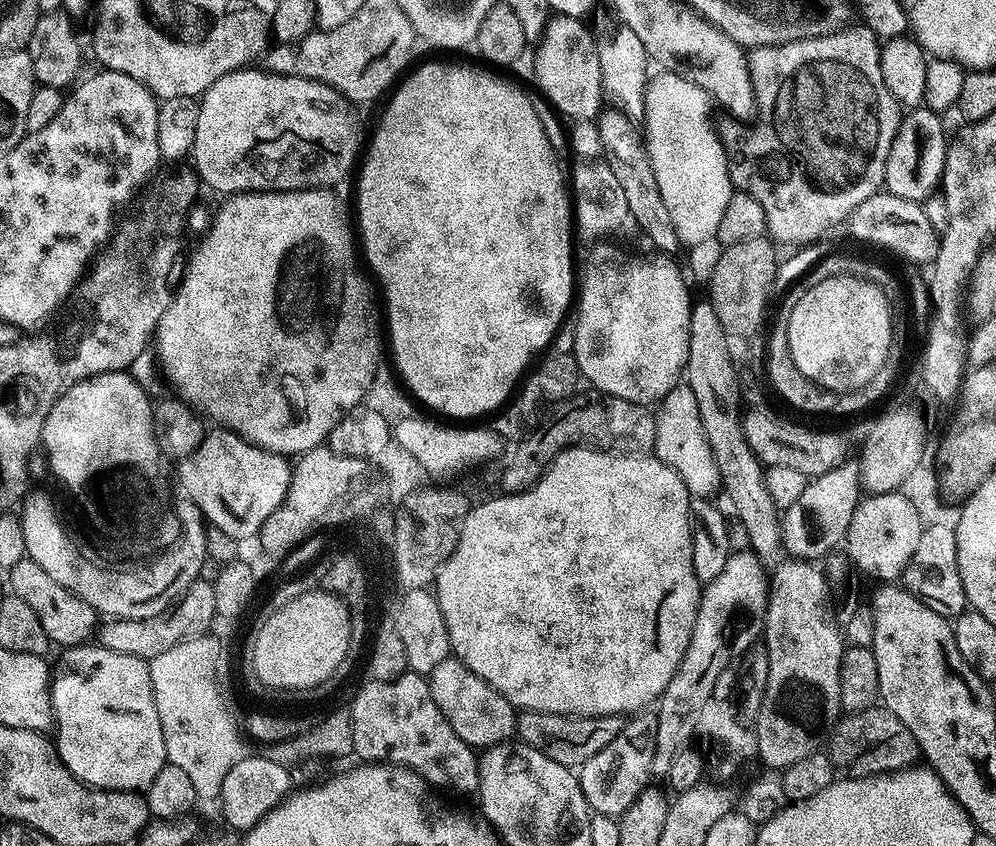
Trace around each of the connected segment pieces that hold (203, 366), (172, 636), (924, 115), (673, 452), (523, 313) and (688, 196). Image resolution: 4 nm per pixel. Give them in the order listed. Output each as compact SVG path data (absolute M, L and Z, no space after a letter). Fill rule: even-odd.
M299 188L296 192L241 190L229 195L225 199L228 201L214 212L210 223L203 229L204 237L197 242L196 249L188 260L188 269L185 270L180 285L175 285L169 306L154 331L154 352L158 357L159 367L160 364L164 367L169 382L176 387L175 395L209 421L212 419L216 423L213 425L223 426L227 431L236 433L249 444L264 448L267 452L303 454L312 448L321 447L327 441L330 430L337 428L340 419L349 415L363 401L376 368L382 363L382 312L378 307L378 296L358 259L358 240L354 235L353 217L352 220L348 217L347 206L334 193L332 188Z
M199 578L193 580L193 584L185 590L184 597L173 608L171 605L156 616L146 616L138 620L105 619L98 628L99 647L131 656L141 656L142 659L151 661L152 657L158 654L166 654L166 650L170 650L178 642L205 635L211 629L212 620L216 616L214 614L214 586L210 580Z
M923 106L909 111L900 121L890 154L884 167L884 188L892 196L922 202L935 191L935 184L944 174L944 159L948 153L944 140L944 124L937 113Z
M677 383L675 388L659 401L656 418L655 459L670 466L682 478L693 497L708 496L721 487L720 471L712 453L712 446L704 433L704 424L700 420L698 402L692 397L687 383ZM660 408L660 412L659 412Z
M424 64L421 68L414 68L395 85L394 91L387 97L389 100L384 108L384 117L372 136L372 145L369 148L367 145L366 155L358 168L360 189L356 192L356 208L360 211L358 236L362 241L362 256L366 264L368 259L370 272L372 267L371 275L374 280L376 275L378 288L380 283L382 304L386 309L386 336L392 339L392 356L396 359L394 368L399 379L408 383L407 391L412 391L426 407L436 412L445 412L448 416L480 416L483 412L492 414L513 395L532 355L540 351L543 353L543 348L555 338L568 312L568 303L571 300L573 303L573 201L570 199L566 176L560 173L560 164L556 161L559 160L558 154L550 146L550 138L546 138L542 122L538 122L538 114L534 114L529 93L524 93L518 85L508 80L499 80L488 72L467 68L464 64Z
M667 70L653 75L644 90L644 118L642 131L646 137L648 157L654 170L654 178L658 182L658 190L662 194L662 202L666 202L666 210L670 214L670 222L674 222L676 237L681 245L691 246L698 242L713 239L718 224L725 213L734 189L728 173L729 153L724 153L720 140L708 122L708 102L710 96L694 82L680 76L677 72Z

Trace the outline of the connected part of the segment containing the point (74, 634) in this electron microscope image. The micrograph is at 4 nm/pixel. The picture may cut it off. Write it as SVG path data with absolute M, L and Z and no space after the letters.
M27 558L14 562L12 568L7 569L8 584L11 595L22 598L22 602L28 603L34 610L34 615L38 617L38 622L42 622L42 630L46 630L49 641L53 645L60 644L61 649L75 648L83 645L88 635L93 635L98 624L98 614L86 602L82 602L66 586L58 586L38 562Z

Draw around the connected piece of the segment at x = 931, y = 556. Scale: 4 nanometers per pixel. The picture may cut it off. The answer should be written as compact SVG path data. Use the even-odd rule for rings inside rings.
M932 524L921 531L912 560L904 567L902 584L917 600L923 600L924 604L930 606L930 610L934 610L939 616L955 618L965 611L968 596L964 593L960 577L955 527Z

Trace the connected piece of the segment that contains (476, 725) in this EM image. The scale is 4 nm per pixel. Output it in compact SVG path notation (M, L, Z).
M449 658L438 662L426 679L438 710L442 710L446 722L454 726L454 734L458 734L462 742L471 744L473 749L483 750L513 735L516 726L514 705L485 680L478 678L478 674L471 672L462 661Z

